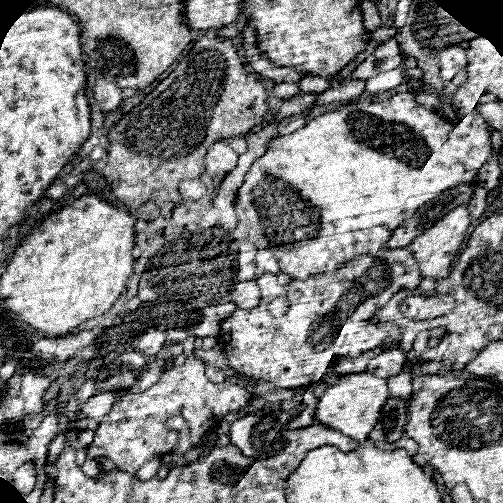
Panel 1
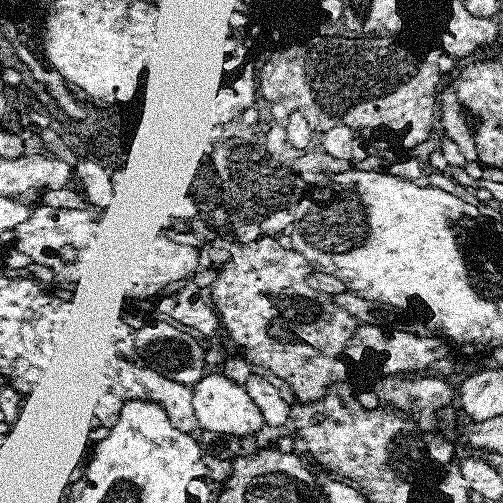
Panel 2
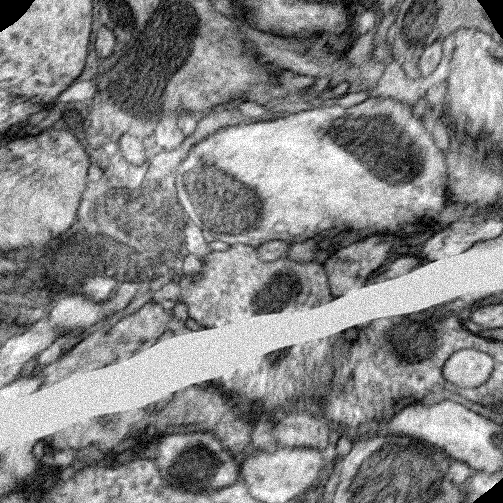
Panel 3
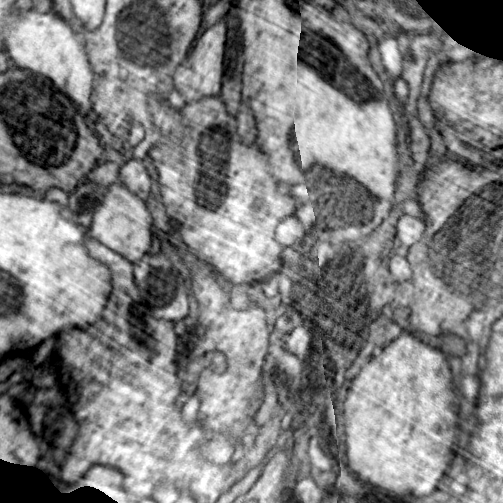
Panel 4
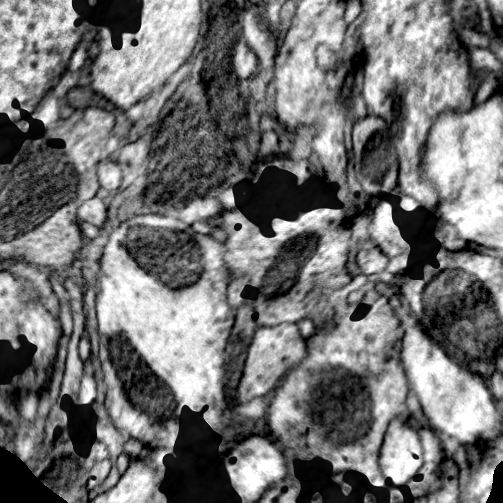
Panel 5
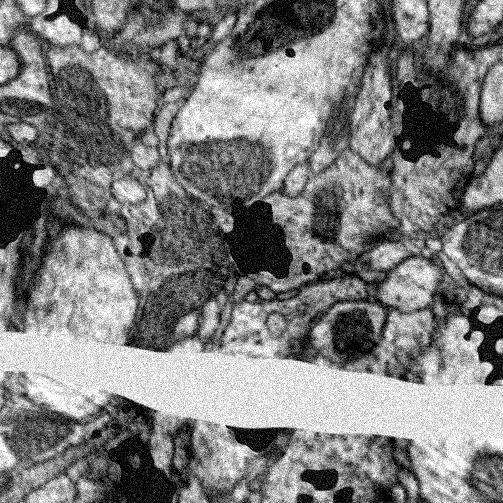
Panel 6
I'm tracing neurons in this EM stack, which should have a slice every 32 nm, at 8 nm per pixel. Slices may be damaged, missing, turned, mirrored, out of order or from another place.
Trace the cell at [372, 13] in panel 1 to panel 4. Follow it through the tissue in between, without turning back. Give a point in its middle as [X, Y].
[462, 53]

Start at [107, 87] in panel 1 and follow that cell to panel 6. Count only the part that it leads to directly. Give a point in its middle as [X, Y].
[24, 133]

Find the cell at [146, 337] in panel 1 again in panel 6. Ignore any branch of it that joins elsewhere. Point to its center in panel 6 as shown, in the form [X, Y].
[186, 326]

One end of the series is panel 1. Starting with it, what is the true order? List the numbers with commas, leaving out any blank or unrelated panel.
1, 4, 5, 2, 3, 6

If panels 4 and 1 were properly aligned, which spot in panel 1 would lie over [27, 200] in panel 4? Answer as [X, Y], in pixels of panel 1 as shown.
[419, 474]

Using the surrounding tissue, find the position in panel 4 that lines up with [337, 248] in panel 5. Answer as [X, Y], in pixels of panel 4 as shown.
[174, 193]

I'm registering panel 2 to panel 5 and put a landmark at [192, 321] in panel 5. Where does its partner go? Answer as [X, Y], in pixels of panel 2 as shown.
[386, 268]

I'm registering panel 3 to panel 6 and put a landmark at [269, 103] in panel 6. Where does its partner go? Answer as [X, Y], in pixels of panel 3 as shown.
[297, 179]

